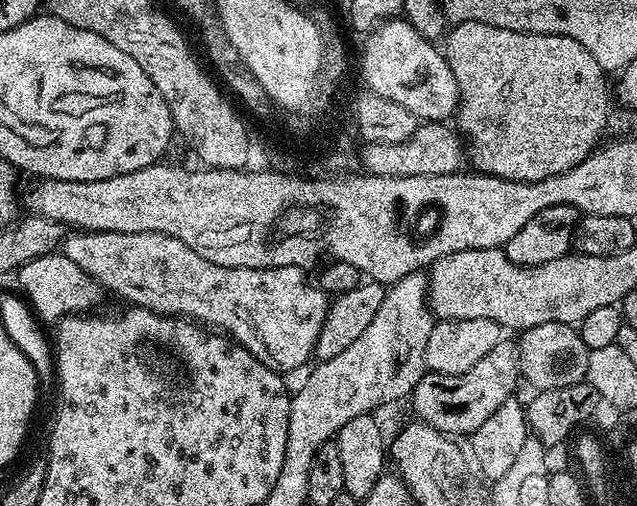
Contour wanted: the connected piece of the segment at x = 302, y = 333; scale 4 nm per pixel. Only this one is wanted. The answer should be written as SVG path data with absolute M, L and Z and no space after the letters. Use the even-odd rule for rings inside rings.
M75 230L64 239L61 245L61 255L69 258L69 262L74 262L76 266L81 266L81 270L85 270L85 274L89 274L108 293L116 292L121 299L127 300L123 302L128 305L137 308L147 308L150 312L159 313L160 316L183 317L194 320L204 326L210 326L212 329L218 330L222 335L234 340L236 344L240 344L245 350L249 350L249 354L253 354L253 358L257 358L257 362L269 366L280 374L288 374L287 372L301 367L307 359L310 361L314 357L317 334L321 334L321 326L327 317L329 307L327 293L320 290L318 283L311 281L310 284L307 281L308 273L295 264L293 266L281 266L280 268L230 268L229 266L217 266L213 262L209 262L209 258L201 258L201 254L197 254L197 250L189 250L189 246L185 246L185 242L181 242L164 232L89 232L86 230Z

